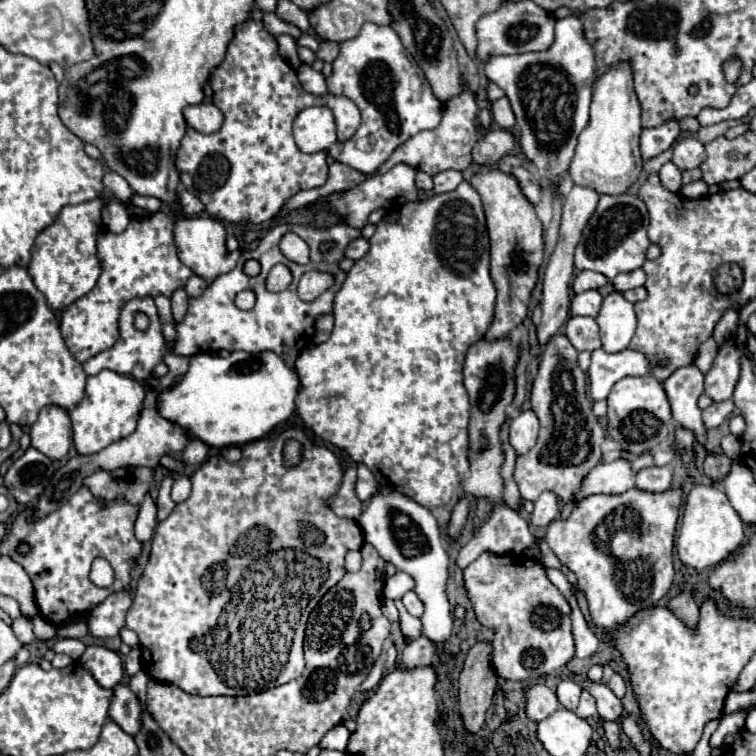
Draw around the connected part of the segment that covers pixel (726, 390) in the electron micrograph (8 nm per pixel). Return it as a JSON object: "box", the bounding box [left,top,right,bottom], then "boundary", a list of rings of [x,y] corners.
{"box":[706,339,744,401],"boundary":[[[728,339],[724,345],[720,345],[718,355],[706,373],[706,395],[714,401],[730,399],[734,393],[734,387],[740,379],[740,365],[742,365],[744,349],[736,345],[734,339]]]}

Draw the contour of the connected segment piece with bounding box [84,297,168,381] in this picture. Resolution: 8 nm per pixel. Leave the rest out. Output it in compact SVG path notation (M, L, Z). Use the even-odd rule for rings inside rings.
M146 297L144 301L128 301L126 303L126 307L122 309L122 315L120 315L120 341L114 347L110 347L110 349L106 349L106 351L90 357L84 363L84 371L86 371L86 375L96 375L102 369L110 369L110 371L134 377L138 381L144 381L152 373L152 369L158 363L164 361L166 353L168 353L168 345L166 345L166 339L162 335L162 321L158 317L158 309L156 309L154 299ZM138 311L146 313L148 319L150 319L148 329L144 329L144 331L136 329L134 321L132 321Z

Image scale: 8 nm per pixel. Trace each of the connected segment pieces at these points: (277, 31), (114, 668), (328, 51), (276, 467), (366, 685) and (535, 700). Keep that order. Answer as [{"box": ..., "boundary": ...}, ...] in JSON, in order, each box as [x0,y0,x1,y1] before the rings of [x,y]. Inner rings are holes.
[{"box":[264,13,302,39],"boundary":[[[266,13],[264,15],[264,27],[266,27],[266,31],[270,31],[270,35],[282,35],[282,33],[286,33],[286,35],[292,35],[294,39],[298,39],[302,35],[302,31],[296,25],[278,19],[276,13]]]},{"box":[78,645,124,689],"boundary":[[[102,645],[86,647],[86,651],[80,655],[78,663],[82,663],[82,667],[86,667],[86,671],[90,671],[90,675],[96,679],[96,683],[100,687],[112,689],[114,685],[118,685],[122,681],[124,667],[122,667],[120,655],[116,655],[114,651],[102,647]]]},{"box":[315,43,338,63],"boundary":[[[320,43],[320,47],[315,54],[317,59],[325,63],[332,63],[338,57],[338,47],[322,47],[322,43]]]},{"box":[126,429,364,695],"boundary":[[[286,429],[274,439],[258,439],[242,445],[242,459],[236,463],[226,461],[222,455],[208,457],[192,475],[192,493],[186,501],[178,503],[174,511],[158,523],[152,537],[152,551],[144,567],[142,577],[136,583],[136,593],[132,607],[126,613],[126,627],[132,629],[140,639],[142,649],[142,669],[152,675],[156,681],[174,683],[186,693],[192,695],[252,695],[264,689],[278,687],[292,679],[298,679],[304,671],[304,629],[310,611],[318,605],[322,595],[334,587],[346,573],[344,557],[350,549],[360,549],[364,545],[362,529],[356,521],[334,515],[326,505],[326,497],[338,493],[342,483],[342,467],[332,451],[326,447],[316,447],[304,431]],[[286,439],[298,439],[304,445],[304,459],[298,467],[284,467],[282,463],[282,445]]]},{"box":[360,660,383,693],"boundary":[[[378,660],[371,668],[366,679],[362,682],[360,686],[360,692],[366,693],[373,690],[380,683],[383,677],[383,669],[380,661]]]},{"box":[526,685,560,721],"boundary":[[[534,685],[526,691],[526,713],[532,721],[542,721],[550,717],[560,707],[558,697],[546,685]]]}]

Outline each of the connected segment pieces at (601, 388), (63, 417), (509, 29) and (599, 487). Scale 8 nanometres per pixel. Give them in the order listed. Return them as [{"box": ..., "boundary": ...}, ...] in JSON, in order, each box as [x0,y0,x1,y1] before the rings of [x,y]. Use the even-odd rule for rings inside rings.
[{"box":[588,349,650,401],"boundary":[[[596,349],[592,353],[592,363],[588,367],[590,377],[590,395],[594,401],[606,399],[612,385],[626,375],[648,375],[650,359],[640,351],[624,349],[620,353],[606,353]]]},{"box":[30,405,72,459],"boundary":[[[48,405],[40,411],[36,423],[30,427],[32,447],[42,451],[50,459],[62,459],[72,441],[70,417],[64,409]]]},{"box":[476,1,554,63],"boundary":[[[510,1],[504,3],[498,11],[480,17],[476,25],[478,33],[478,59],[486,63],[492,55],[510,55],[510,53],[530,53],[546,51],[554,43],[554,15],[538,7],[534,1]]]},{"box":[576,459,636,499],"boundary":[[[628,459],[600,463],[586,475],[580,491],[576,493],[576,499],[584,497],[584,495],[588,497],[594,493],[606,493],[606,495],[624,493],[634,487],[634,481],[636,481],[636,475],[634,475],[634,469],[630,467]]]}]

